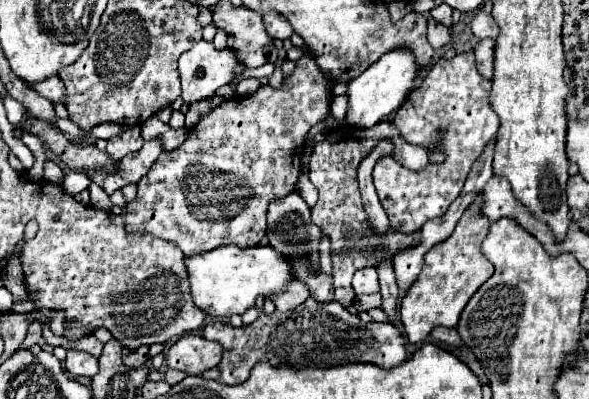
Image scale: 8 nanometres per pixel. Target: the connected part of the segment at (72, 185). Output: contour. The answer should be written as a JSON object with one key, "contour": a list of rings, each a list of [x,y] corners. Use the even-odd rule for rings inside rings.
{"contour":[[[67,172],[61,186],[63,186],[65,194],[73,194],[75,196],[81,190],[85,190],[89,184],[91,184],[91,180],[89,180],[89,176],[85,172]]]}

